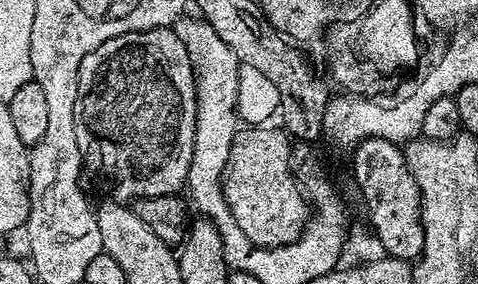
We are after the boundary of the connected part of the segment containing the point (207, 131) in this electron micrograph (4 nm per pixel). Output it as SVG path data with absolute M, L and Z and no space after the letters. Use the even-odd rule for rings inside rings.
M183 16L179 18L178 21L175 22L172 27L174 35L177 36L179 40L181 40L181 42L184 44L184 48L188 52L188 56L190 57L190 67L194 69L194 84L196 87L196 109L194 111L194 151L192 152L192 164L190 165L188 191L190 190L191 195L189 194L189 197L192 199L192 202L192 197L194 197L194 202L196 205L198 205L197 213L199 215L209 218L210 223L212 223L212 225L214 225L214 227L219 230L221 226L224 226L224 224L222 224L222 216L224 216L224 214L227 214L227 212L230 211L229 206L226 203L225 196L222 194L222 172L225 168L226 158L227 156L229 156L231 135L234 134L236 130L235 125L232 126L228 124L228 108L231 109L232 106L232 82L231 79L230 82L228 79L226 79L226 73L228 73L230 70L230 62L232 63L232 55L228 44L226 44L224 40L222 40L220 36L216 34L216 29L212 28L212 24L206 22L205 19L201 16L194 16L194 18L190 17L191 16Z

